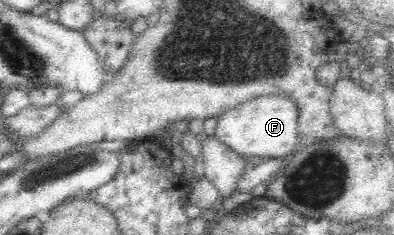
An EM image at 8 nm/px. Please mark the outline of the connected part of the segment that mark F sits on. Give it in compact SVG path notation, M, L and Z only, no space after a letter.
M292 92L262 94L228 110L219 118L215 134L241 156L256 156L265 160L280 160L296 151L299 136L300 104Z

